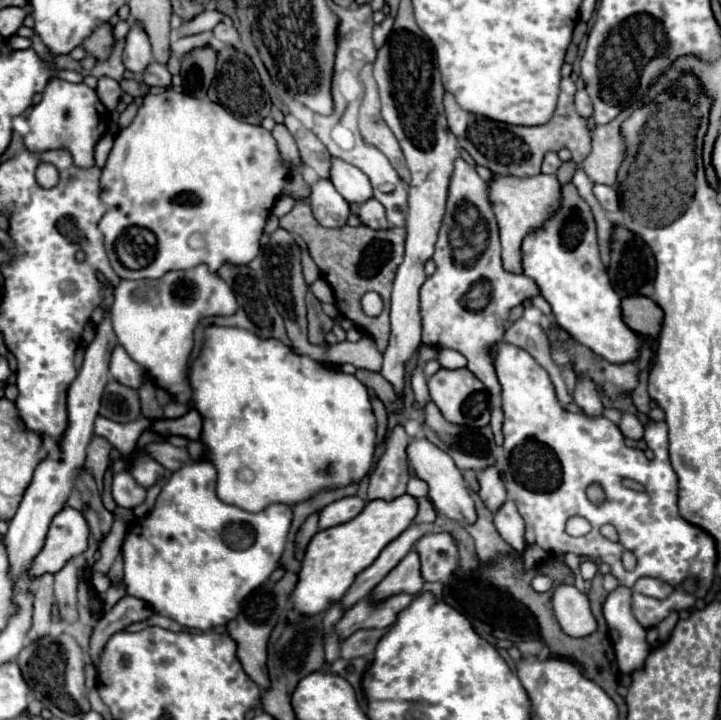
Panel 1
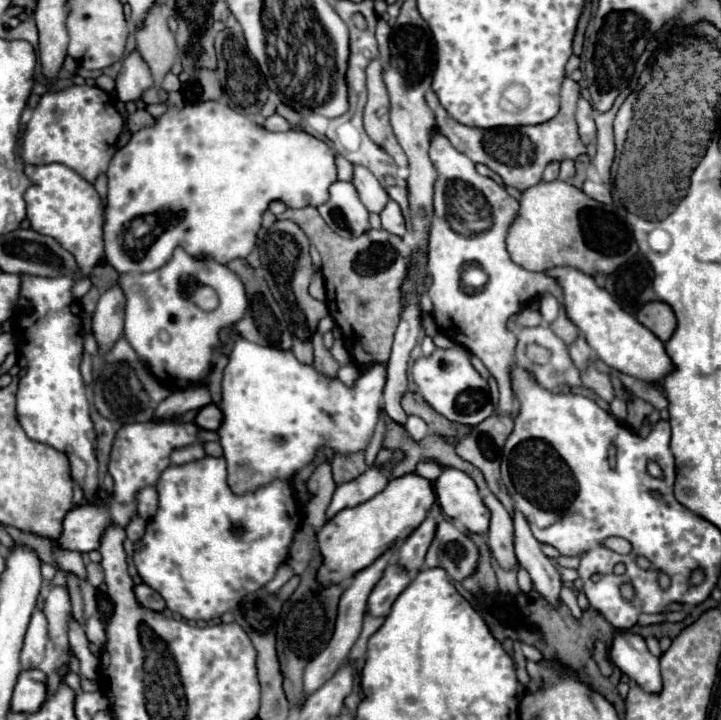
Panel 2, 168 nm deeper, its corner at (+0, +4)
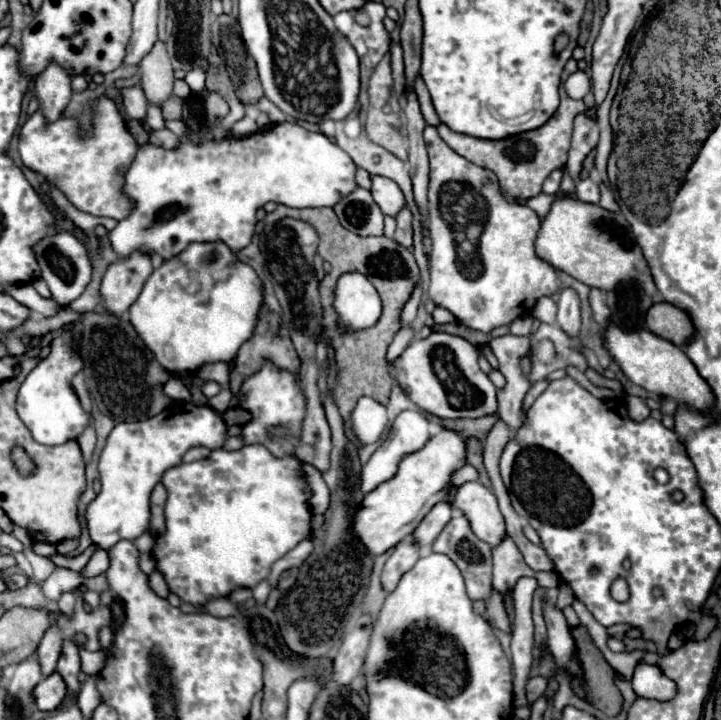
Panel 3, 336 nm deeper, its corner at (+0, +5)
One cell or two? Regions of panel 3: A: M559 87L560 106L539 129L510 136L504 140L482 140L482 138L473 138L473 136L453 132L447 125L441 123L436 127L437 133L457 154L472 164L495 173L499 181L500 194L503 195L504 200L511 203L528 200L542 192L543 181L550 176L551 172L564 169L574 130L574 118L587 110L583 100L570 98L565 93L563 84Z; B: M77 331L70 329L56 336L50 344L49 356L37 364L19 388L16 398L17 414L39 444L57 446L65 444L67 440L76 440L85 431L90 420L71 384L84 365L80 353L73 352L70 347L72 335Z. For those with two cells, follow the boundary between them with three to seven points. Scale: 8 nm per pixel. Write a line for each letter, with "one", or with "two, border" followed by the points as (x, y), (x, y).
A: one
B: one

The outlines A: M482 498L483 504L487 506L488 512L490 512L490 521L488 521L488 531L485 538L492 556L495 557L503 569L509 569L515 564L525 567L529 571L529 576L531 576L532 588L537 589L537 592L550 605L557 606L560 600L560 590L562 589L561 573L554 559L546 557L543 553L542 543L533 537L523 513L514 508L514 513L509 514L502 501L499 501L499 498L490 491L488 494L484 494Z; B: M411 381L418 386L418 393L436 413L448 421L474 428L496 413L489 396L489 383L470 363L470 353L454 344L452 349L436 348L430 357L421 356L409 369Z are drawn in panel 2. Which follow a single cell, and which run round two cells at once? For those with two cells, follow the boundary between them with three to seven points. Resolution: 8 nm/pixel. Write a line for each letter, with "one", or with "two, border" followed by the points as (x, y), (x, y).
A: two, border (512, 514), (511, 536), (513, 538), (514, 555), (518, 563)
B: one

